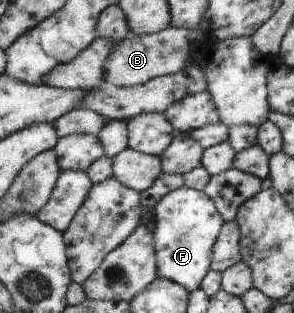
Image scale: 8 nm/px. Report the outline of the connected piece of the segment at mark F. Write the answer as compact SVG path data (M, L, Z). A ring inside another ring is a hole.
M181 188L166 195L155 208L156 250L160 264L160 277L188 288L199 290L212 265L212 250L224 227L215 201L204 190Z

